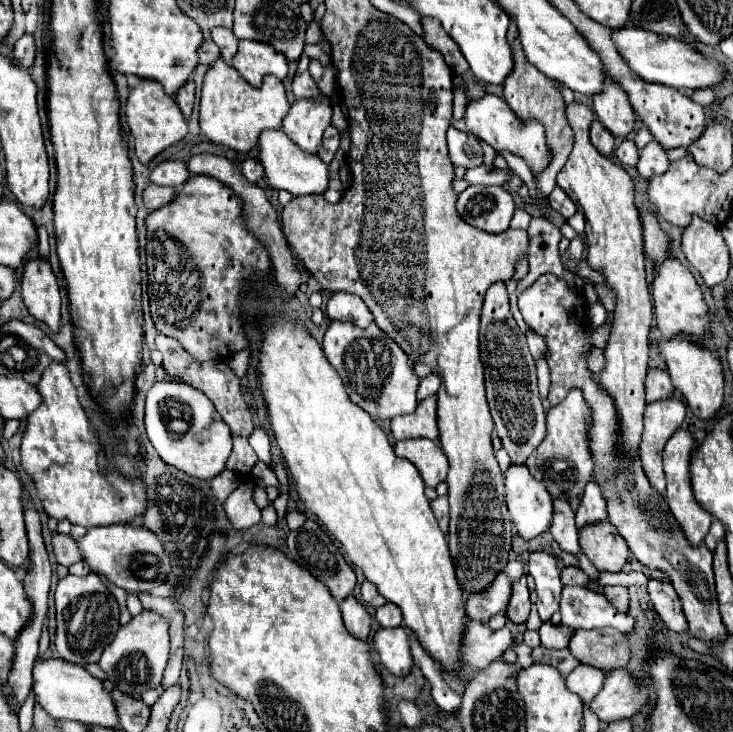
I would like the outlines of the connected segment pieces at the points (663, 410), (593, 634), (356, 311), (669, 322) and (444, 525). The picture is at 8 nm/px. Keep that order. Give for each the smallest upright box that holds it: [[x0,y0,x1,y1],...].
[[640,399,686,493],[568,629,630,671],[326,293,374,327],[652,257,710,339],[432,497,448,533]]

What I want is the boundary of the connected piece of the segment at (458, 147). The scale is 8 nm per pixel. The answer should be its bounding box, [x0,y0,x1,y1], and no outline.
[448,127,484,167]

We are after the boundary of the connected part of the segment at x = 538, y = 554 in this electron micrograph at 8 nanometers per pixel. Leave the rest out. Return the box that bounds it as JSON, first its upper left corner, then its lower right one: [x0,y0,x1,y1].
[528,551,560,621]

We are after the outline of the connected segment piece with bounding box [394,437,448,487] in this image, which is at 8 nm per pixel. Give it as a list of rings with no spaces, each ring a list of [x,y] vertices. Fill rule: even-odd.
[[[404,439],[394,445],[398,457],[408,459],[420,471],[424,483],[428,487],[436,487],[446,479],[448,459],[442,455],[442,449],[432,439]]]

